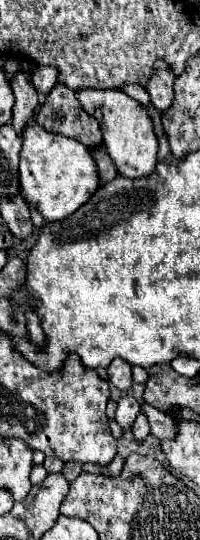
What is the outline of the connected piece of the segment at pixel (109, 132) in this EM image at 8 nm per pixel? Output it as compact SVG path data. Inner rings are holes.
M79 88L75 90L75 94L85 112L97 118L103 132L103 146L109 158L113 160L117 172L127 178L147 176L147 172L151 172L157 164L157 138L153 134L153 124L143 106L119 90Z

